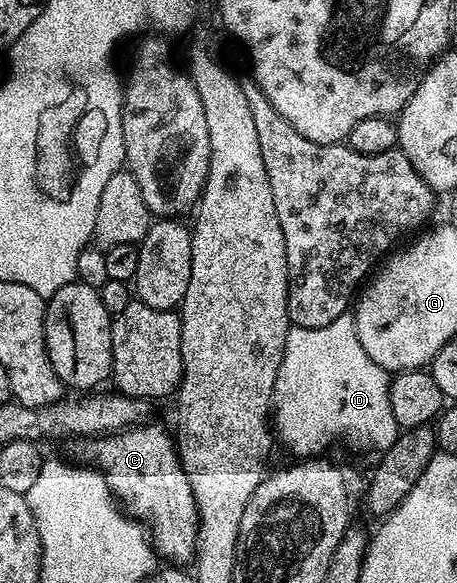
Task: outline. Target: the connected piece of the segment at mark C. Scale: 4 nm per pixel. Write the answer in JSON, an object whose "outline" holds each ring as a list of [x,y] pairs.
{"outline":[[[152,424],[135,425],[133,429],[102,437],[73,440],[71,460],[91,463],[104,474],[108,490],[118,499],[123,512],[146,523],[150,540],[157,554],[168,560],[165,562],[188,563],[193,560],[198,536],[196,500],[180,465],[173,434]]]}

